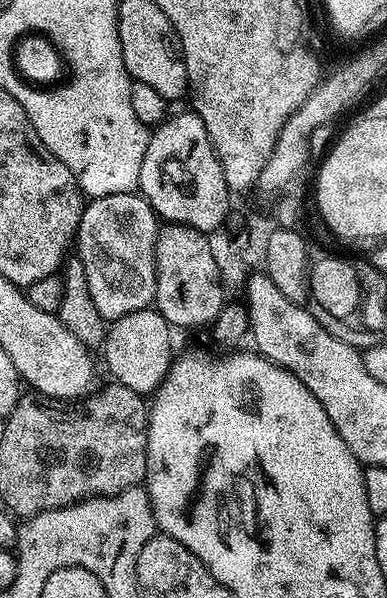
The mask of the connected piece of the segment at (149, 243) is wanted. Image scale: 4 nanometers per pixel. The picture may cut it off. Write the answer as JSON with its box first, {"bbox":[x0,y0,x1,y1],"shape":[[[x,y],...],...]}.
{"bbox":[74,192,158,323],"shape":[[[139,192],[94,198],[84,207],[74,250],[86,272],[94,308],[109,323],[130,312],[149,309],[156,301],[156,222],[158,215]]]}

